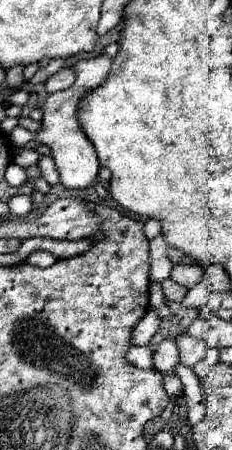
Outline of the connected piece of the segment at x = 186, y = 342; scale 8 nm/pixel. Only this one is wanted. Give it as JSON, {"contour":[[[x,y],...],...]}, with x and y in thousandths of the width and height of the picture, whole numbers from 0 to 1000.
{"contour":[[[772,744],[772,749],[754,749],[754,762],[772,776],[780,811],[797,811],[797,816],[841,816],[858,807],[858,798],[875,798],[892,784],[892,767],[866,753],[841,753],[823,744]]]}

